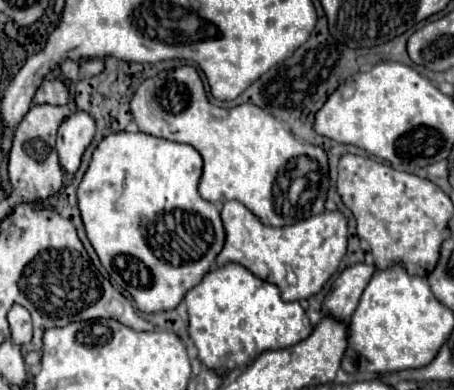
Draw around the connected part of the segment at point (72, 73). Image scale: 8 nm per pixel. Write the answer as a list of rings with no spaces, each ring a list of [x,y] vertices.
[[[64,61],[60,65],[60,71],[62,71],[62,77],[68,79],[68,81],[76,81],[78,79],[78,63],[76,61]]]

